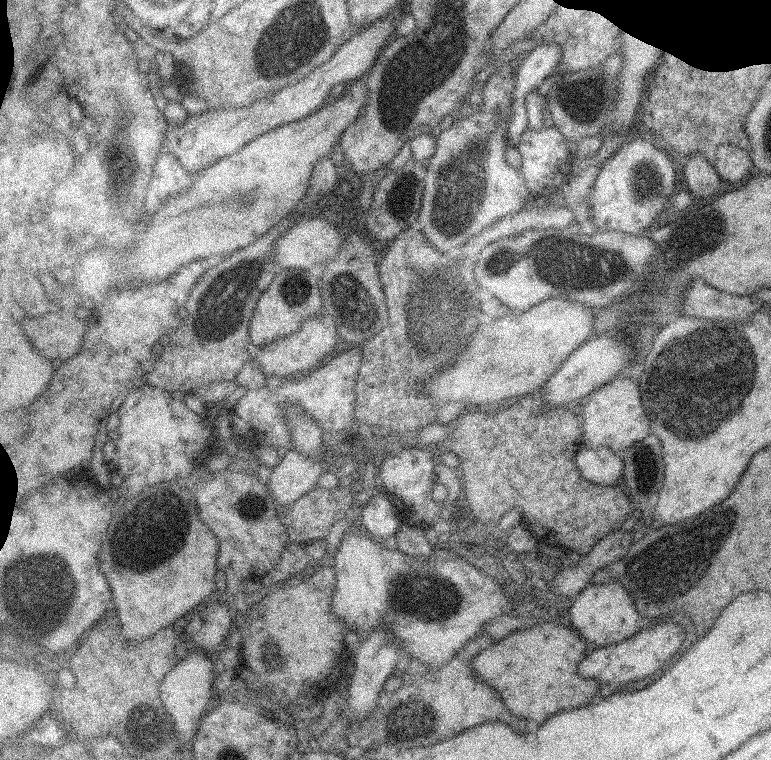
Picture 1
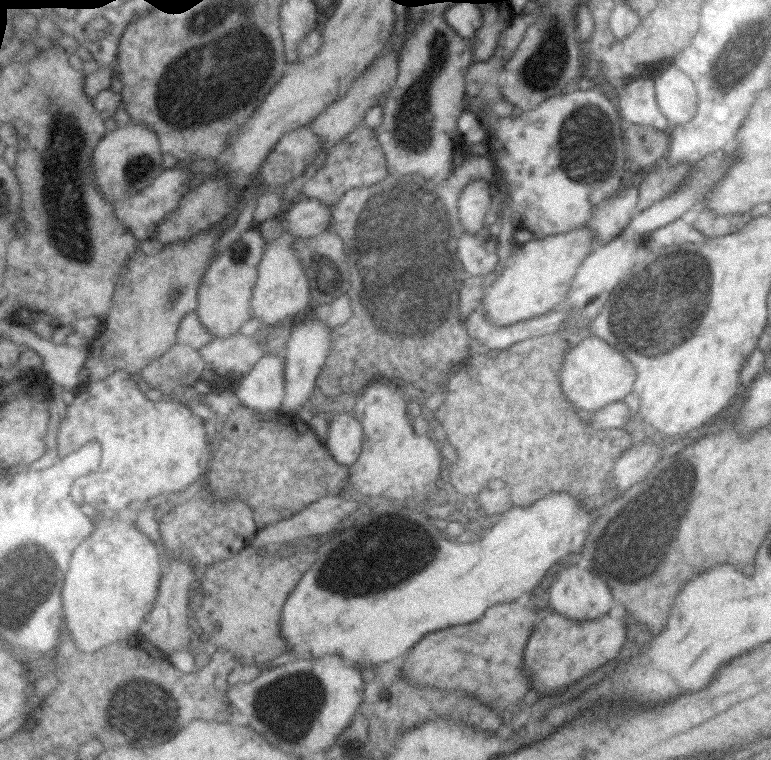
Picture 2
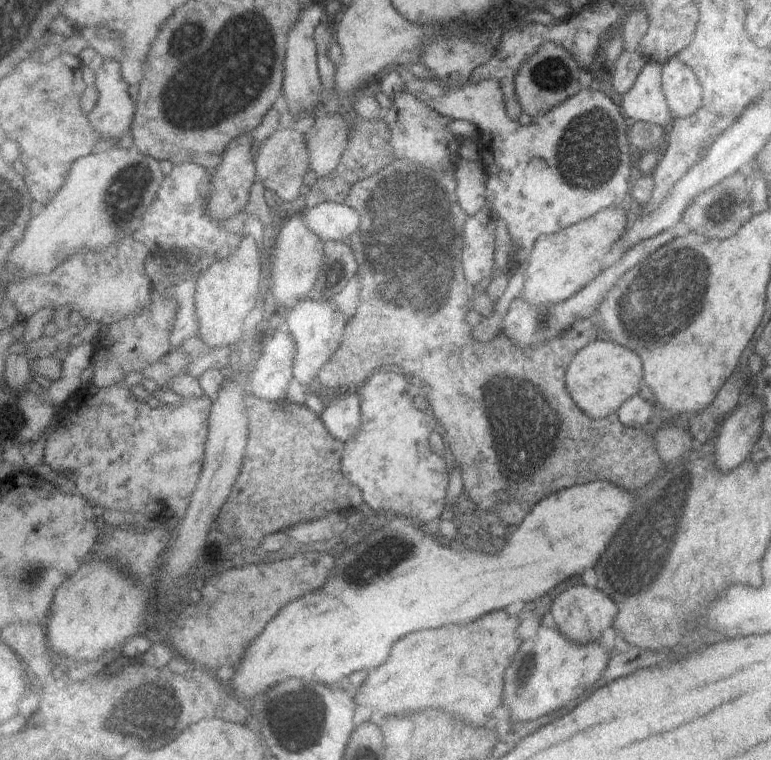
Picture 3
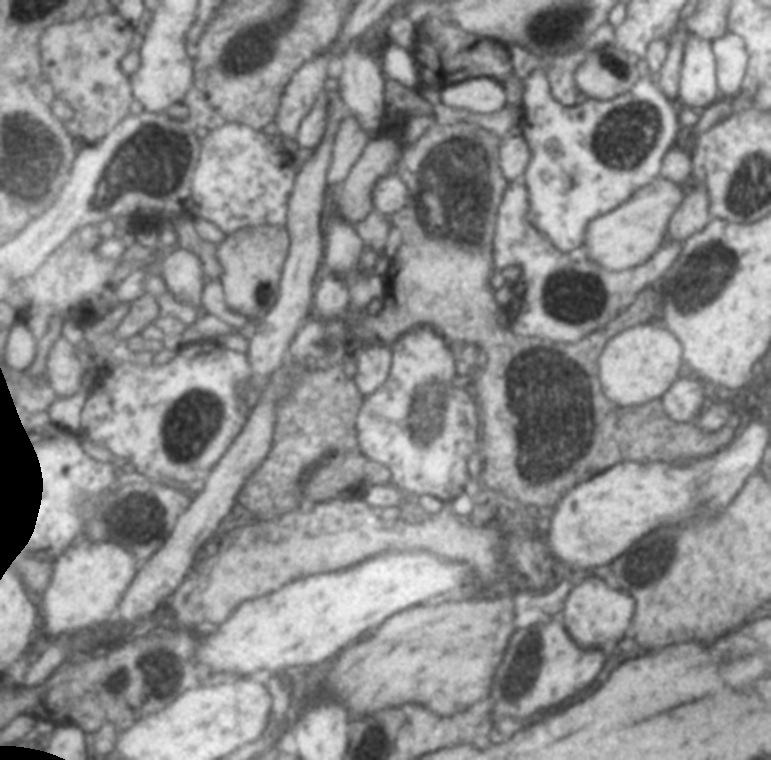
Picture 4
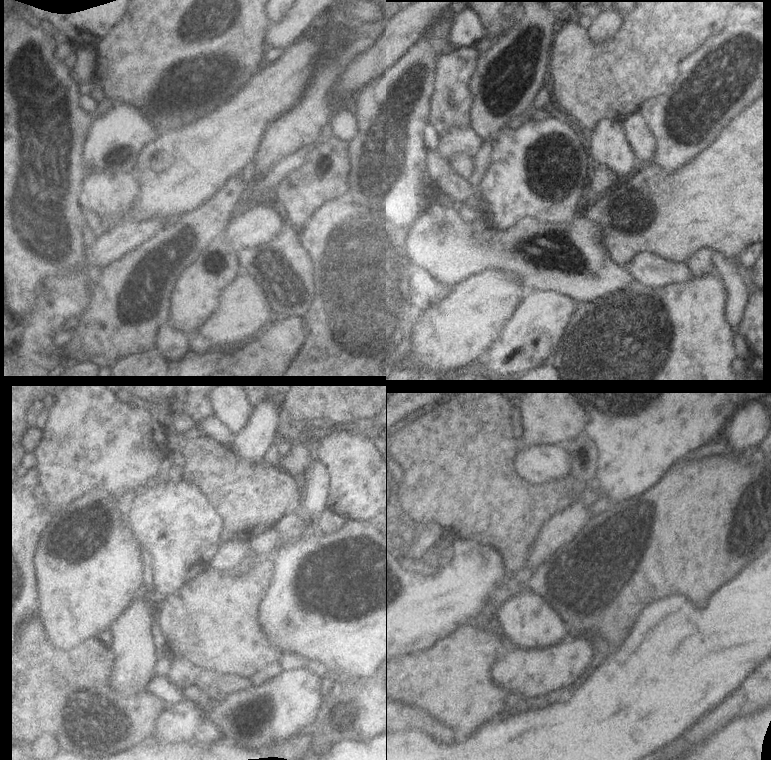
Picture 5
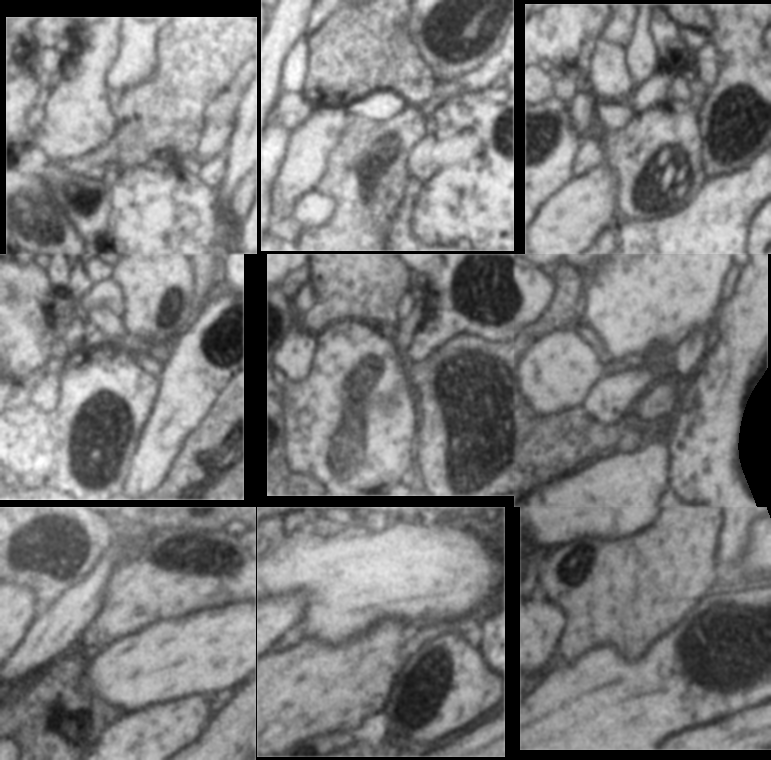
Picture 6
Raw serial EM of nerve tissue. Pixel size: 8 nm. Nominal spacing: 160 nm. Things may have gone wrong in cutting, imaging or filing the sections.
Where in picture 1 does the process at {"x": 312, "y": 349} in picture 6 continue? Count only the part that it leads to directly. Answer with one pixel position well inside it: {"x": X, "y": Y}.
{"x": 380, "y": 517}

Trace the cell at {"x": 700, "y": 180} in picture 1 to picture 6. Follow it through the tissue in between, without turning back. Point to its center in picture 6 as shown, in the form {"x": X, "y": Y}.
{"x": 611, "y": 78}

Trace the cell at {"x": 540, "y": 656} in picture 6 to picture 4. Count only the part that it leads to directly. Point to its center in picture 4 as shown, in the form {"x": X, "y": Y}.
{"x": 594, "y": 616}

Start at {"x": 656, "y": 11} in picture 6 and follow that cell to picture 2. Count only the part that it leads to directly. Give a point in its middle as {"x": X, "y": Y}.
{"x": 748, "y": 36}

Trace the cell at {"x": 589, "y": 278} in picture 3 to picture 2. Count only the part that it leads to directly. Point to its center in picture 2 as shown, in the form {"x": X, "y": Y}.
{"x": 539, "y": 280}

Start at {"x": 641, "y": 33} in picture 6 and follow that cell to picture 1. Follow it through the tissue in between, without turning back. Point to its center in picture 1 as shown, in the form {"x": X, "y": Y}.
{"x": 734, "y": 165}

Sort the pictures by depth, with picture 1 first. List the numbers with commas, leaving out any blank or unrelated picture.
1, 5, 2, 3, 4, 6

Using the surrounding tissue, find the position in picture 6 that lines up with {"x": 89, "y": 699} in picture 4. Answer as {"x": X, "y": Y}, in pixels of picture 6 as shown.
{"x": 17, "y": 723}

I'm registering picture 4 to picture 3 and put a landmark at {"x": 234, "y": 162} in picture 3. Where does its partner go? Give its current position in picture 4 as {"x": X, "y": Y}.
{"x": 277, "y": 123}

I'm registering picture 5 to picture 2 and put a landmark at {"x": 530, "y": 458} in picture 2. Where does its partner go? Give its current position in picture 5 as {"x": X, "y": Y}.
{"x": 492, "y": 496}

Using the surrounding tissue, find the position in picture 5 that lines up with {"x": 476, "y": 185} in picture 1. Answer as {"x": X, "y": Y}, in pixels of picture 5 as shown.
{"x": 386, "y": 170}

